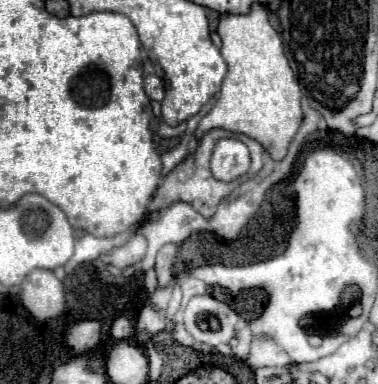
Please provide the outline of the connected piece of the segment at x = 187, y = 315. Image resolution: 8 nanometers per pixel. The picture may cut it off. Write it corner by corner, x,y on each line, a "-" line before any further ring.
210,294
190,298
184,310
184,326
196,342
204,342
208,346
228,344
232,349
238,342
238,334
250,334
250,344
253,338
252,326
228,304
218,302

